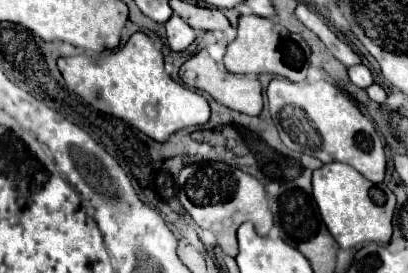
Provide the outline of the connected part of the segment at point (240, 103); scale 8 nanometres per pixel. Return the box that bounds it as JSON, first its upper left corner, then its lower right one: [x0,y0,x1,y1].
[179,50,263,116]

